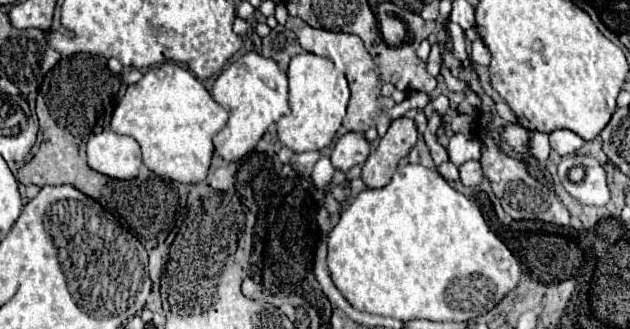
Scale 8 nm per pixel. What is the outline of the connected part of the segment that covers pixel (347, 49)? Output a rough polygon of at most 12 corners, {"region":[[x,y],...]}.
{"region":[[309,25],[299,45],[343,71],[350,99],[345,131],[375,125],[381,81],[357,35]]}

